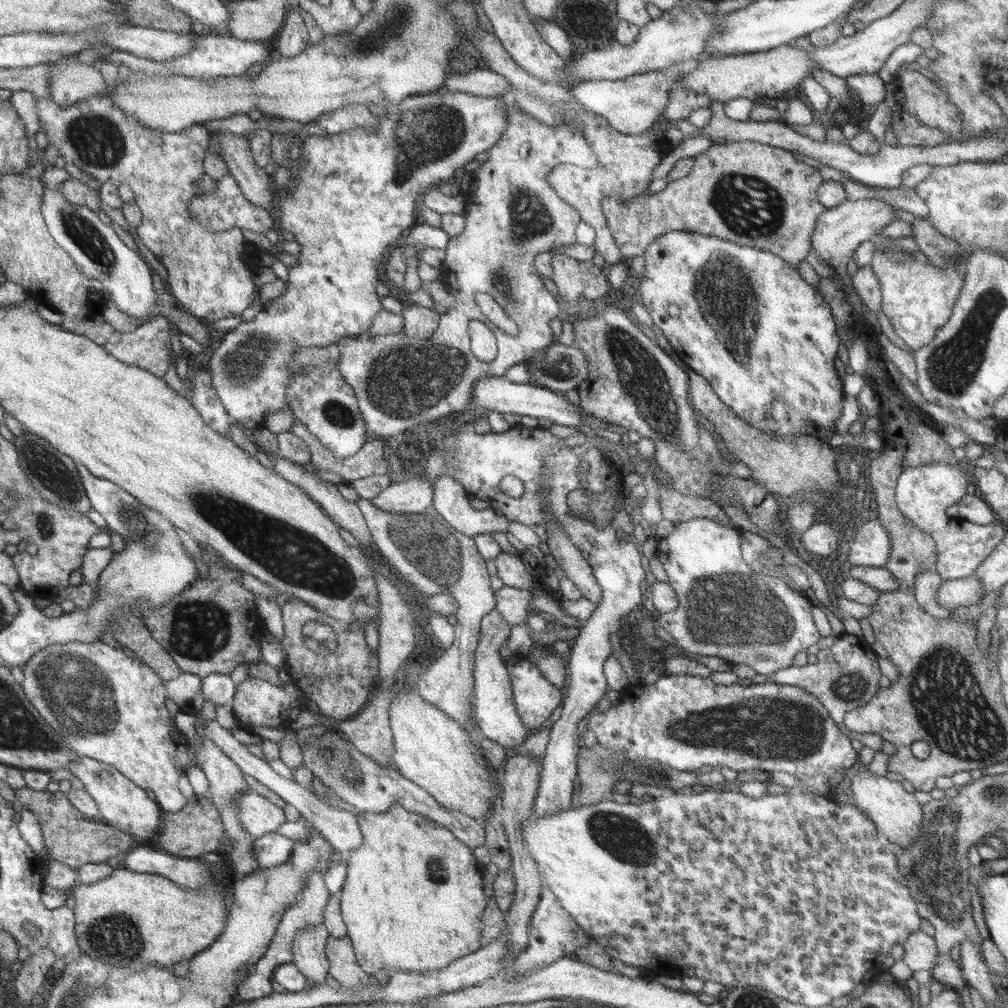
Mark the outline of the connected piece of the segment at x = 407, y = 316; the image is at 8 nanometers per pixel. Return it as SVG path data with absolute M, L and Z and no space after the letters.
M414 304L401 313L404 318L404 334L418 340L429 340L438 329L442 316L437 311Z

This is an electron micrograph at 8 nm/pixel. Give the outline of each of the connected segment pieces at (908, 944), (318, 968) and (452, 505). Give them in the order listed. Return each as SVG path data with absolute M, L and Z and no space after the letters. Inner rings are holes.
M920 930L916 934L912 934L906 941L902 943L904 946L904 954L902 954L902 962L907 964L914 972L918 970L932 970L932 967L938 963L945 952L939 953L936 940L928 936Z
M320 924L299 930L292 939L292 963L312 985L326 983L330 962L325 953L325 944L329 936L327 929Z
M442 473L434 481L433 504L430 509L440 513L440 516L459 533L474 538L476 535L484 533L503 532L510 530L510 520L504 516L500 510L493 506L487 511L474 509L469 491L462 486L462 483L456 481L450 473Z

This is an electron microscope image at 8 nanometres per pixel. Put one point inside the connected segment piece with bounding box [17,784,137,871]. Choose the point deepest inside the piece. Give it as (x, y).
(71, 839)

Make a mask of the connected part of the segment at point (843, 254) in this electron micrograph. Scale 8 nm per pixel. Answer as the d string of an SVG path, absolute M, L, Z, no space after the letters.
M873 196L854 202L846 200L841 205L826 209L821 214L810 242L812 242L815 253L833 267L842 279L848 281L849 275L846 269L848 263L853 260L856 248L862 242L870 240L870 236L882 233L883 228L886 228L892 221L897 220L894 212L896 212L896 209L892 204Z

